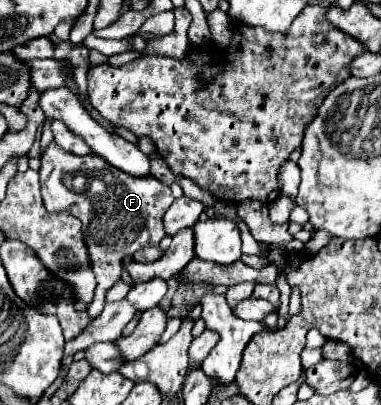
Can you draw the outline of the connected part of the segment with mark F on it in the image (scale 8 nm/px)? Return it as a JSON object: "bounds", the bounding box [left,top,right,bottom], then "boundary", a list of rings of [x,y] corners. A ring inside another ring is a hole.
{"bounds":[41,143,173,317],"boundary":[[[51,143],[47,147],[47,151],[41,155],[41,195],[43,195],[43,203],[47,207],[49,213],[71,213],[73,217],[77,217],[83,223],[83,241],[87,245],[87,253],[91,259],[91,271],[95,273],[97,279],[97,289],[95,289],[95,297],[89,303],[87,313],[91,313],[91,317],[97,317],[103,307],[105,307],[105,295],[107,291],[121,279],[121,263],[131,257],[135,251],[139,251],[145,245],[157,245],[163,237],[163,213],[169,209],[169,205],[173,203],[173,195],[171,195],[171,187],[161,183],[159,179],[155,179],[153,175],[147,177],[131,177],[111,165],[107,165],[101,157],[95,155],[73,155],[73,153],[63,153],[63,149],[59,149],[55,143]]]}

